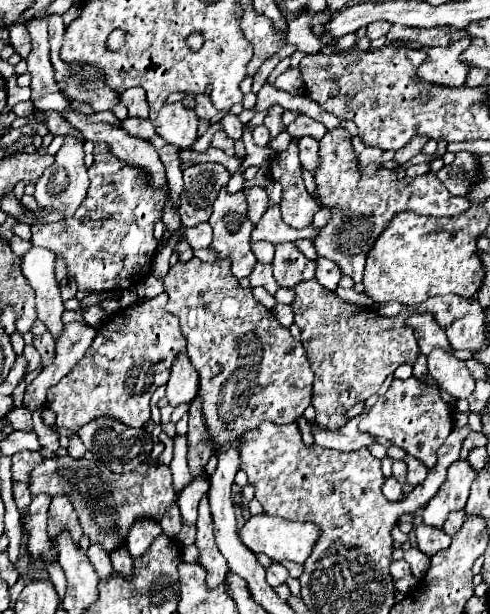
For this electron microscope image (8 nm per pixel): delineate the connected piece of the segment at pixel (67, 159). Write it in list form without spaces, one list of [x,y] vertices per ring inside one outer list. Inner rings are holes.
[[[65,137],[63,147],[57,151],[55,161],[49,169],[45,169],[45,173],[41,175],[41,179],[35,185],[35,199],[41,199],[43,209],[47,209],[49,213],[55,213],[55,209],[65,207],[65,211],[61,211],[59,215],[71,217],[75,213],[75,209],[81,205],[81,201],[85,199],[85,193],[89,189],[89,177],[87,177],[87,167],[83,163],[83,143],[77,141],[75,137]]]

